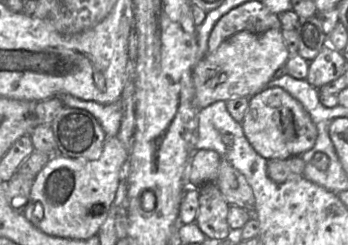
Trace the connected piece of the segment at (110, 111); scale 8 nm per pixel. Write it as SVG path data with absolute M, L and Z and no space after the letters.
M70 94L58 97L66 108L81 109L92 114L102 126L106 136L116 136L122 120L121 98L111 104L101 104L95 101L82 100Z

